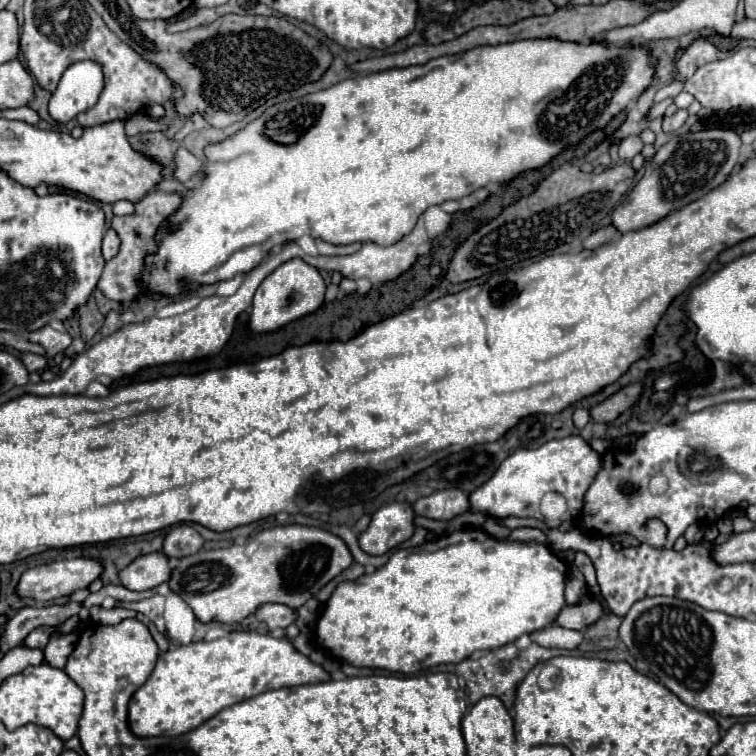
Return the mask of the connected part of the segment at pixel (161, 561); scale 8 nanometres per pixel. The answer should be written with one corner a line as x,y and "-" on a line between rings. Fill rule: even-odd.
149,553
131,561
119,573
119,581
131,591
145,591
155,589
159,583
167,581
167,575
171,575
167,557
163,553

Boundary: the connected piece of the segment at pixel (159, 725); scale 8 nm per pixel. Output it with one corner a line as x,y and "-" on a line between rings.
231,631
229,637
181,645
159,655
147,683
131,697
129,727
139,737
177,737
199,727
221,709
263,691
329,679
331,675
307,655
299,653
287,635
275,639
257,631

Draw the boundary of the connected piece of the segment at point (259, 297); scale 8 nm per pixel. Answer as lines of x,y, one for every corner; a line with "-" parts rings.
291,259
283,265
279,265
257,289
253,299
253,313
249,319
249,325
257,333
275,331
299,317
305,317
313,311
317,311
325,297
325,281
319,275
319,271
305,263
303,259

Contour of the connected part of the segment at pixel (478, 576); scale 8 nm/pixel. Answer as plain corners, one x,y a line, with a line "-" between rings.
462,529
451,534
438,537
437,540
425,541
416,548
399,548
389,561
379,567
371,575
361,575
357,581
345,581
341,583
331,599
325,603
325,613
321,615
317,623
317,643
325,645
333,655
357,665
357,667
371,667
371,669
387,669
387,671
397,671
397,673
419,673
421,669
429,669
441,663
459,663
467,659
475,651
491,651
497,647
503,647
507,643
513,643
519,639
523,633
533,633
545,629
549,623
553,623
559,615
559,611
567,605
565,603
565,577
567,577
567,565
555,557
547,545
531,541
531,543
521,543
521,541
497,541
495,537
487,535
483,529

